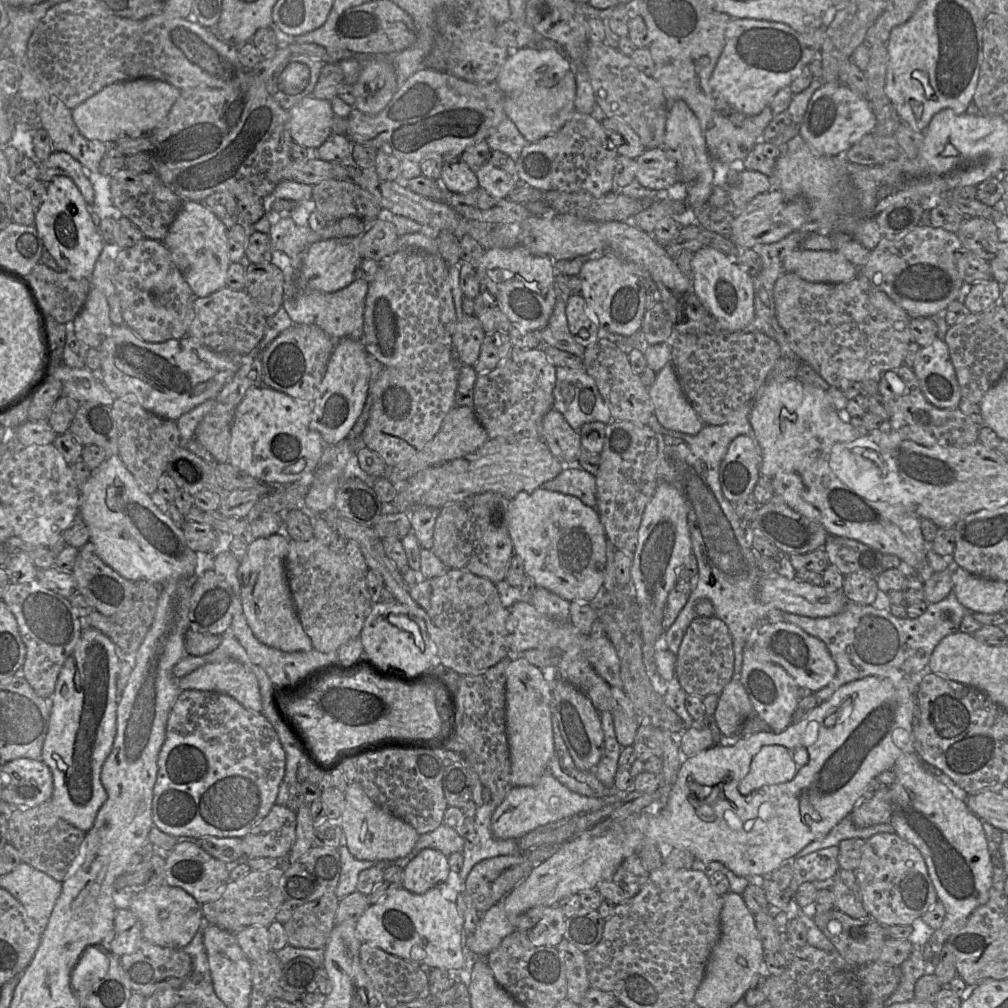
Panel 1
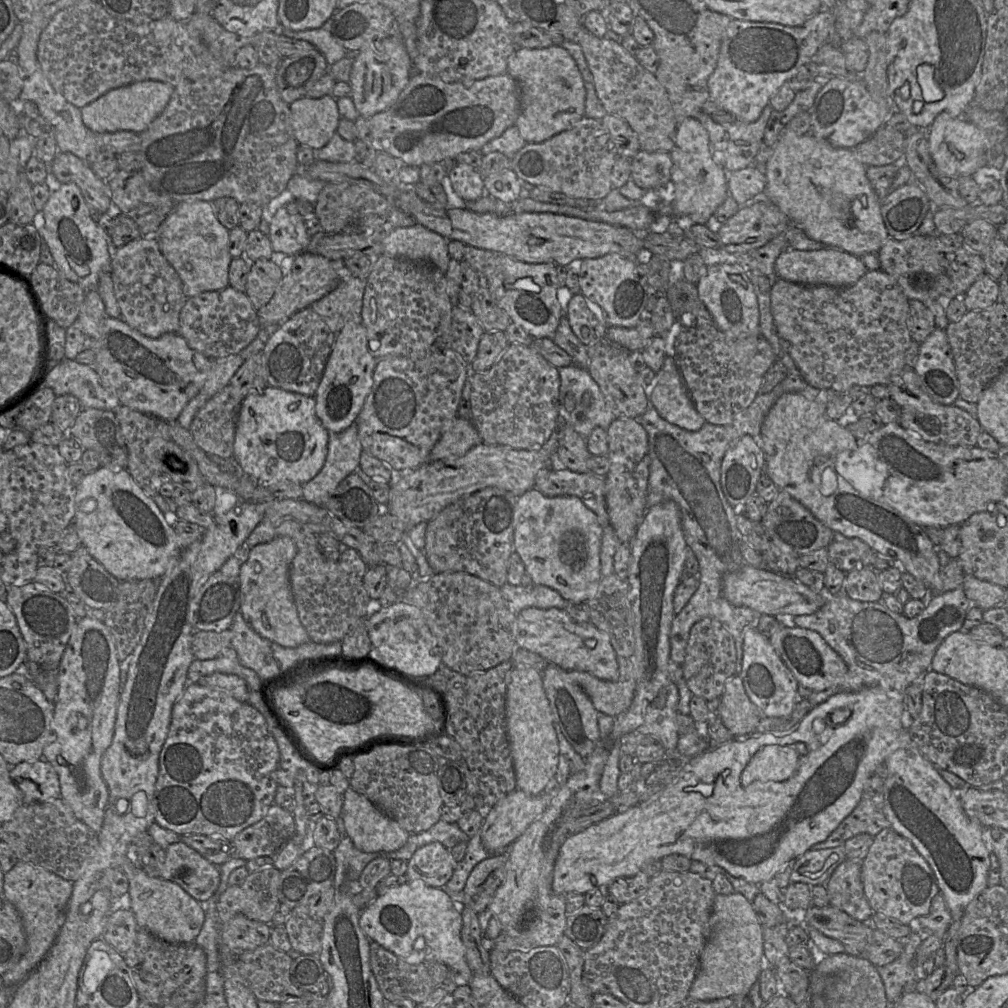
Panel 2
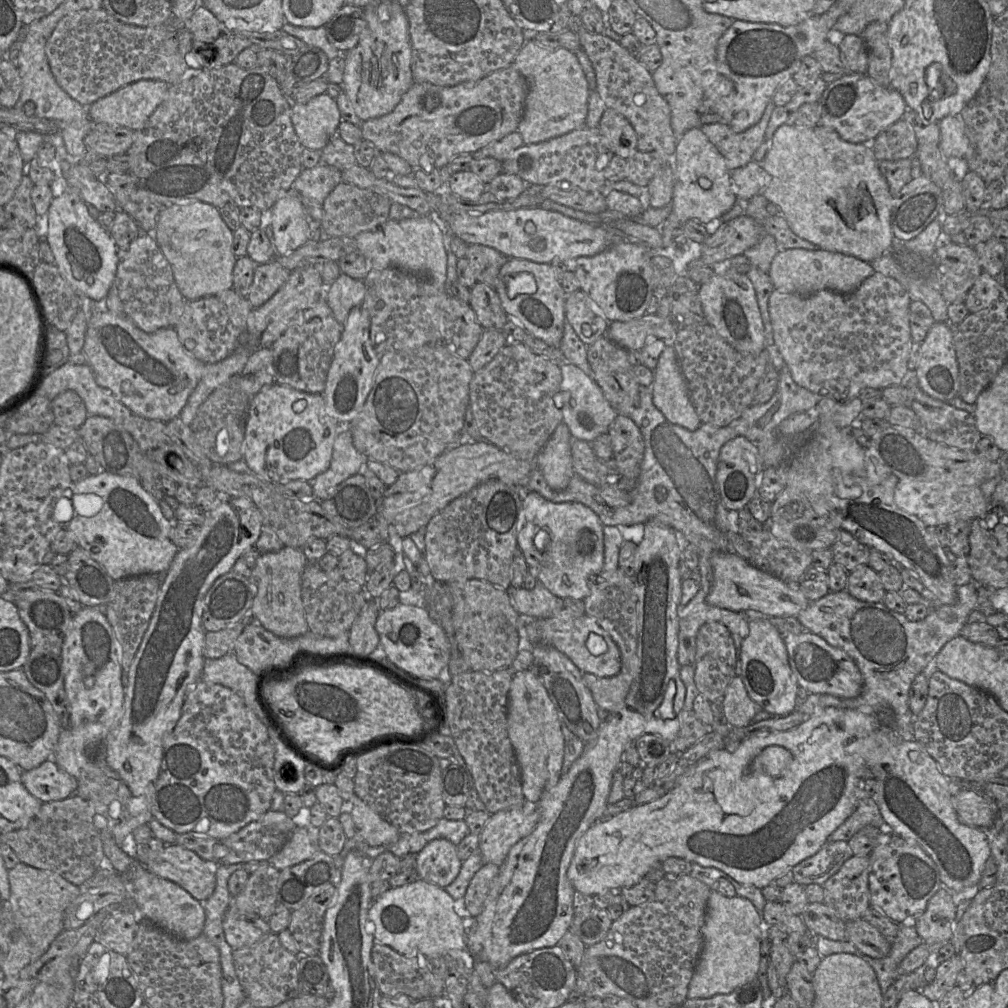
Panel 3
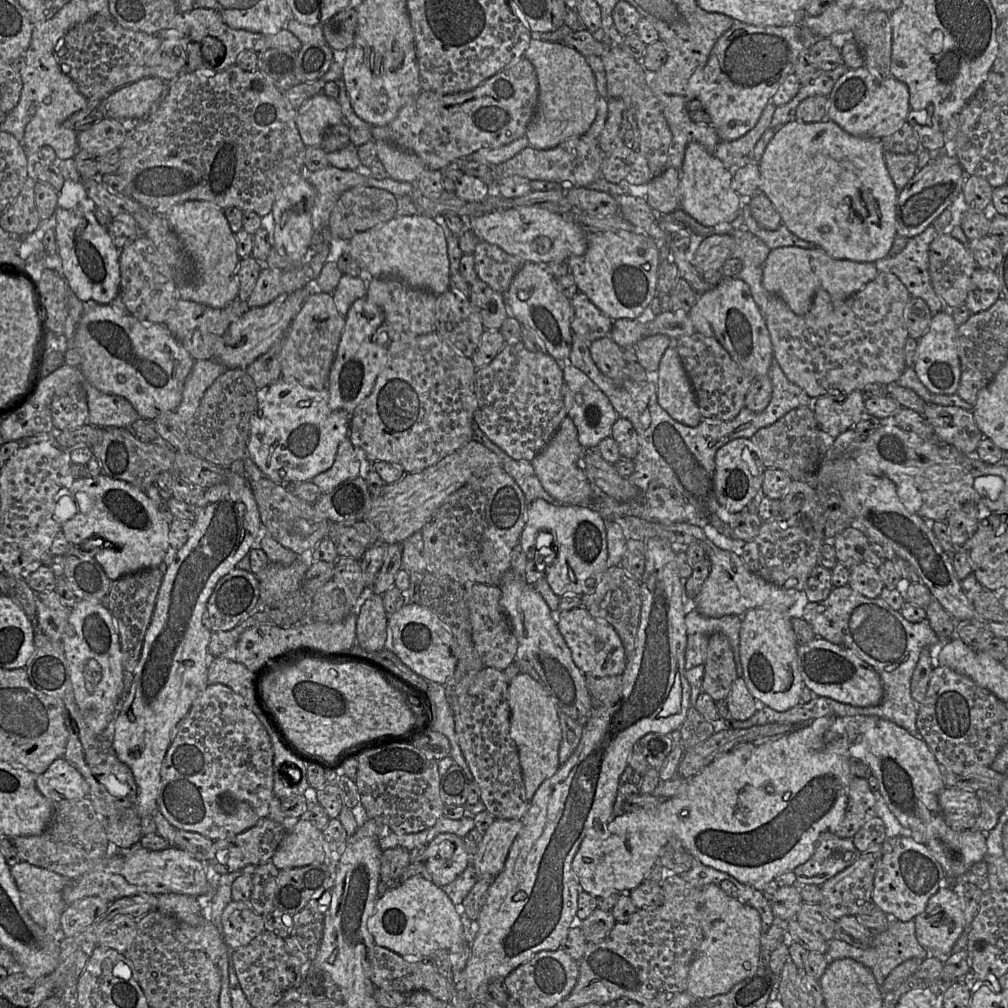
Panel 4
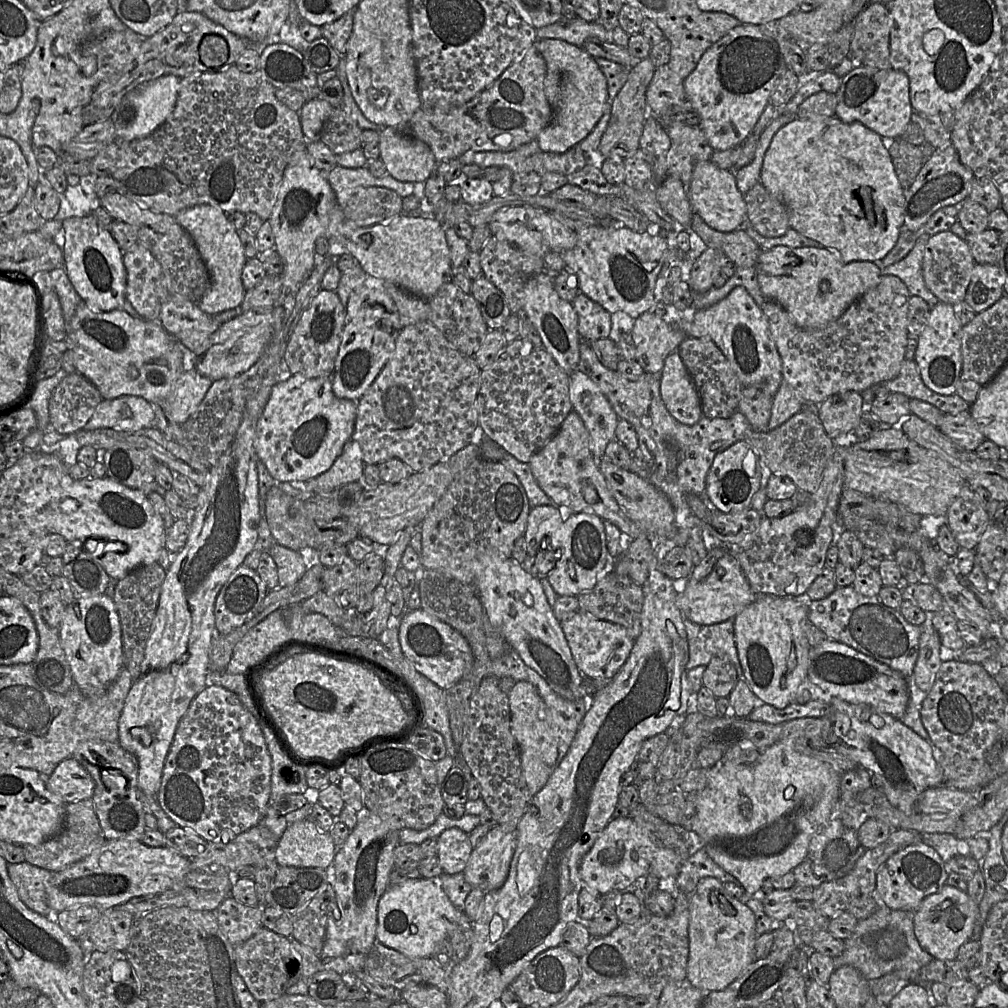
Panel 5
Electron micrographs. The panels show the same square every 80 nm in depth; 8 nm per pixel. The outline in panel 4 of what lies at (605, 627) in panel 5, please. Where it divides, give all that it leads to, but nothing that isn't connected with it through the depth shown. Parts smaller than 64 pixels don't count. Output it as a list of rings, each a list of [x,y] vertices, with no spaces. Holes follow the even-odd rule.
[[[583,607],[558,612],[556,623],[571,651],[575,665],[584,675],[595,677],[622,675],[627,665],[627,656],[619,635],[610,624],[593,618]]]

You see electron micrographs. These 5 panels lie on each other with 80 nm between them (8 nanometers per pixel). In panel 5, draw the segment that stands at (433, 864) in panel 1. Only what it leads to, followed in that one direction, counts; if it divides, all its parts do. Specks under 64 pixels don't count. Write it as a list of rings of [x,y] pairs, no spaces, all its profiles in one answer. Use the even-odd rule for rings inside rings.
[[[449,828],[437,837],[437,857],[445,874],[463,872],[472,851],[469,834],[459,828]]]

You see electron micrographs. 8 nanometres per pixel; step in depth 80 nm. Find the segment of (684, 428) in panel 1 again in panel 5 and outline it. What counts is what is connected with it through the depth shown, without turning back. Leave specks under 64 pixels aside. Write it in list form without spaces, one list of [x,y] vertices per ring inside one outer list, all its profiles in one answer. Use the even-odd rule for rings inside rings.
[[[678,349],[665,359],[660,379],[661,398],[669,413],[682,424],[696,424],[702,417],[700,398]]]

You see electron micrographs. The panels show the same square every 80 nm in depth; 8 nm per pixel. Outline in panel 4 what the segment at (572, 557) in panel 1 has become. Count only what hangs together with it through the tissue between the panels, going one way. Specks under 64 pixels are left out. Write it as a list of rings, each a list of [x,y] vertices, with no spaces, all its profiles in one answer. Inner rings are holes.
[[[541,498],[535,499],[528,504],[527,520],[521,533],[519,544],[527,560],[533,560],[536,550],[546,545],[548,546],[548,544],[548,547],[554,549],[556,558],[544,578],[553,593],[560,598],[569,594],[583,596],[592,593],[600,575],[606,570],[608,553],[605,519],[591,506],[554,505]]]

